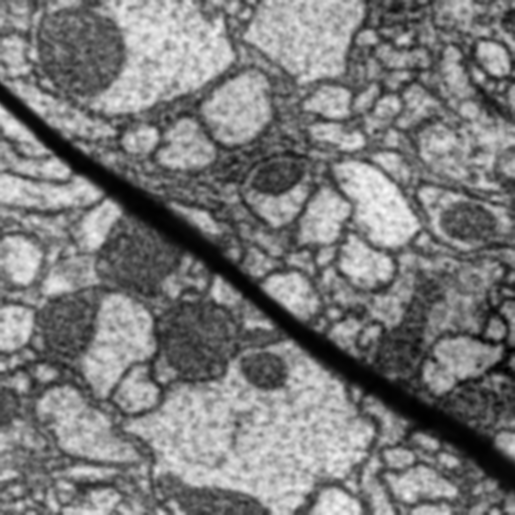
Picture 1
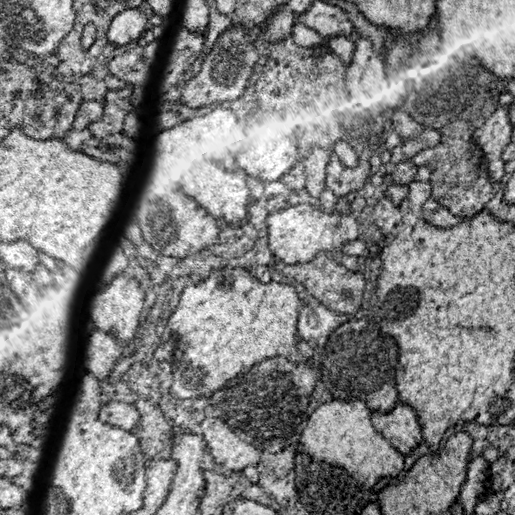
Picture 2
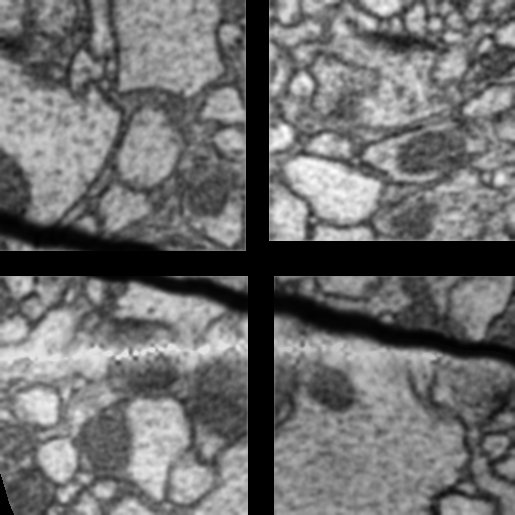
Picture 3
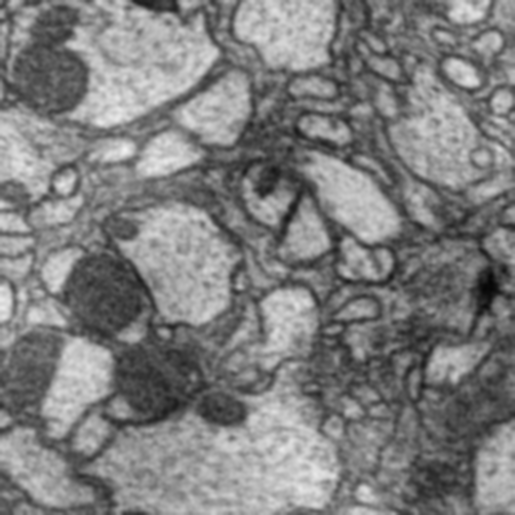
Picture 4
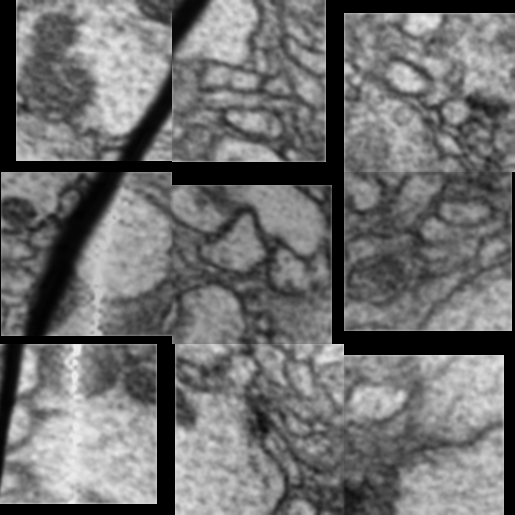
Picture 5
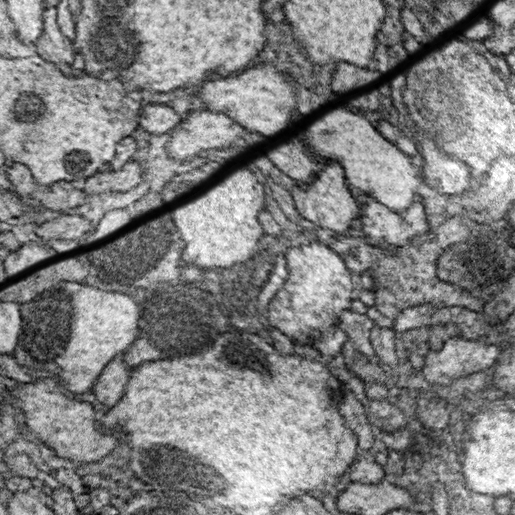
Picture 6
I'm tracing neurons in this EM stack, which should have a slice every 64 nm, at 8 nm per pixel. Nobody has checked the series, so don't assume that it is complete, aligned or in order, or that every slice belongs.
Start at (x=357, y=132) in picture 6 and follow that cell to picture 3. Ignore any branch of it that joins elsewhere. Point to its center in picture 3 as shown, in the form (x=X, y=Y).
(x=342, y=196)

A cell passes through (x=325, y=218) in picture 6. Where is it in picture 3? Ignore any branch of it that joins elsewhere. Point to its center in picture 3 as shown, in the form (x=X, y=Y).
(x=288, y=217)

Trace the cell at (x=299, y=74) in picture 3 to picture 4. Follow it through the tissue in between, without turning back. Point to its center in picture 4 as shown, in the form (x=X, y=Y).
(x=360, y=110)

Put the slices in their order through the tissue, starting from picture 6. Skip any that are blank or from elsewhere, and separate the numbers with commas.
6, 5, 4, 2, 1, 3

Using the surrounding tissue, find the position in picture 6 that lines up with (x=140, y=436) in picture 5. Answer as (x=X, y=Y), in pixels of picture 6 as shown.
(x=231, y=397)

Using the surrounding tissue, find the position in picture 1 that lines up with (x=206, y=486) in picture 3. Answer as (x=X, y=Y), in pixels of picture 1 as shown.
(x=153, y=405)

